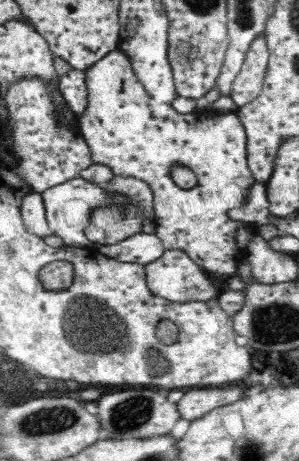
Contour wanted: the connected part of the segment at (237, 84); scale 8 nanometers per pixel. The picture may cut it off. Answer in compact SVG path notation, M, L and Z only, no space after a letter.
M263 35L252 42L242 62L240 72L231 82L230 96L239 107L260 96L268 63L269 50L266 37Z

